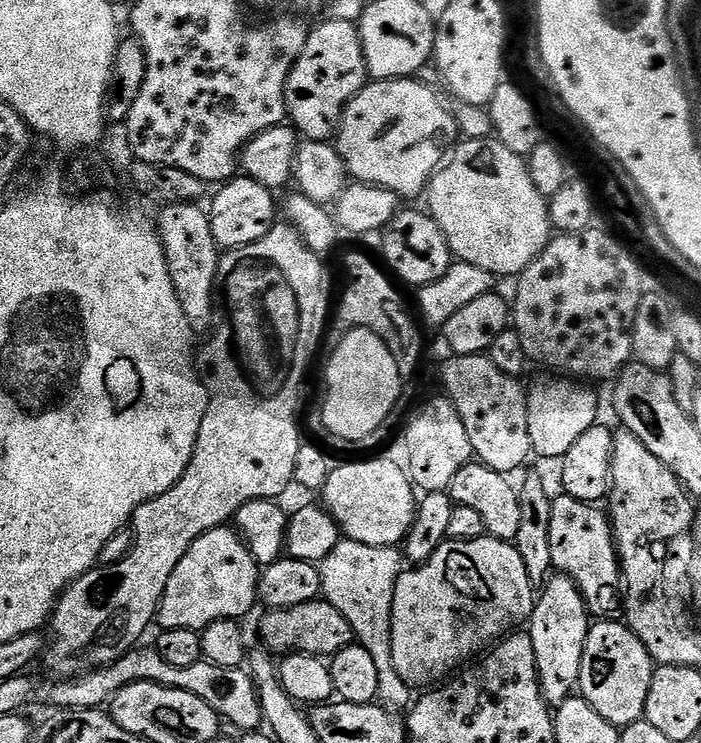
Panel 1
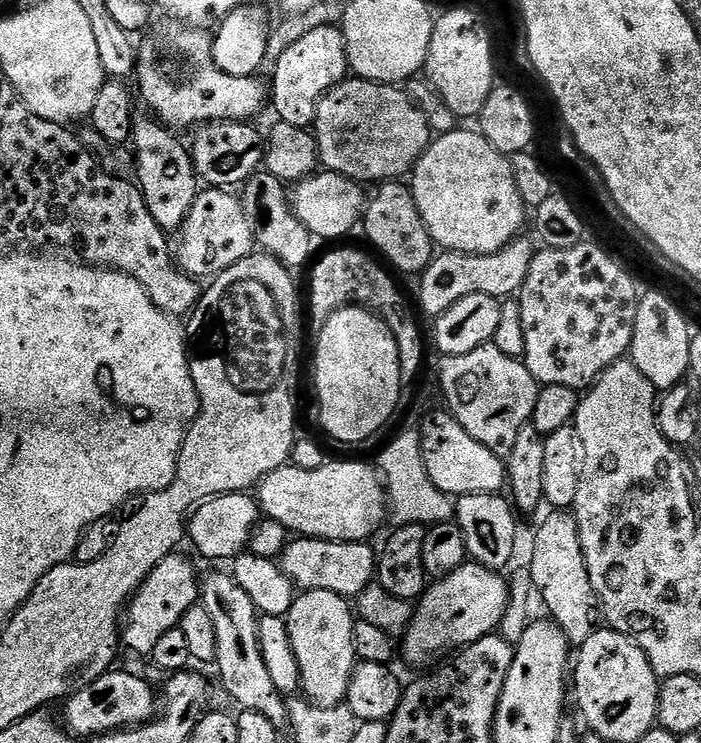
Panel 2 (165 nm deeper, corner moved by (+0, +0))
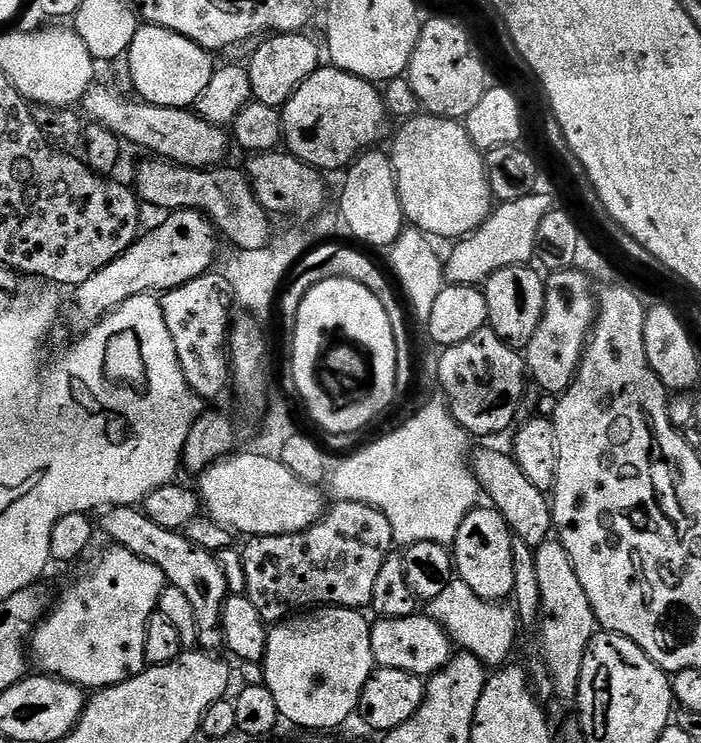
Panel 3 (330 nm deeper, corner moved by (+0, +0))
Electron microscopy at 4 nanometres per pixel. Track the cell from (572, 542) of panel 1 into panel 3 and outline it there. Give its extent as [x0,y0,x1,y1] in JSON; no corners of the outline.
[534,539,598,700]

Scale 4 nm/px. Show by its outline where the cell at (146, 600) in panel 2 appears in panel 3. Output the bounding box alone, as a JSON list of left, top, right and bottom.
[30,546,166,690]

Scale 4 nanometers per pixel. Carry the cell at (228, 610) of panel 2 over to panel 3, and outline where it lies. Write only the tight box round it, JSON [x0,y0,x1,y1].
[98,506,230,650]

